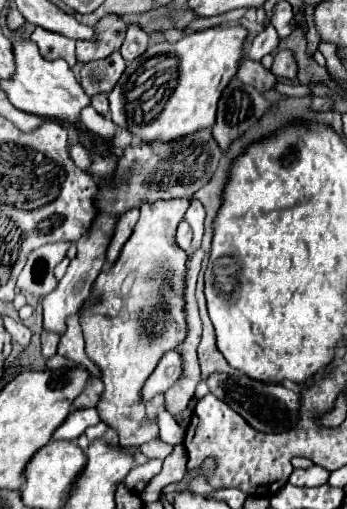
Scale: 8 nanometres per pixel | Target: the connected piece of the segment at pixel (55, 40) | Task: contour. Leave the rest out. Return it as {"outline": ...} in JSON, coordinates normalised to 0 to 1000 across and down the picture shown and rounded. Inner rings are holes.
{"outline":[[[115,51],[92,63],[86,71],[110,94],[115,94],[115,106],[138,118],[161,118],[161,114],[179,114],[190,118],[202,130],[219,126],[219,110],[213,110],[213,94],[219,94],[219,83],[207,83],[202,75],[184,75],[179,67],[138,67],[138,59],[115,59]]]}

